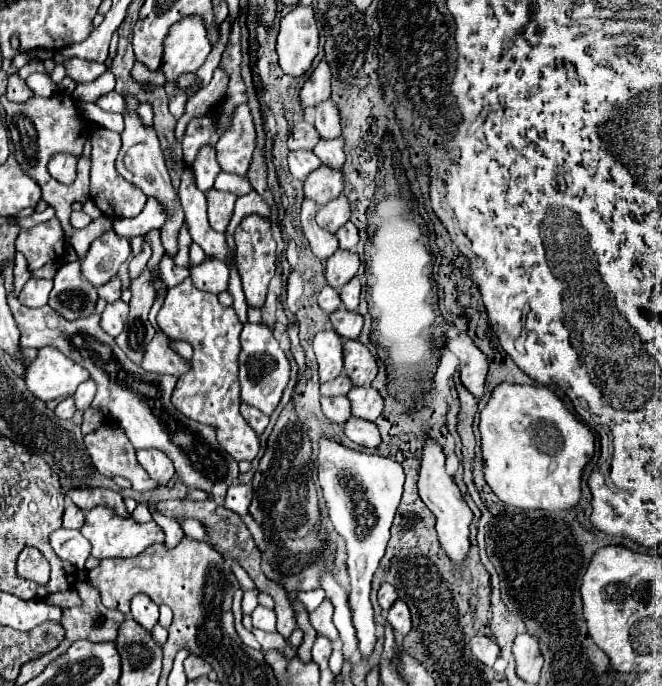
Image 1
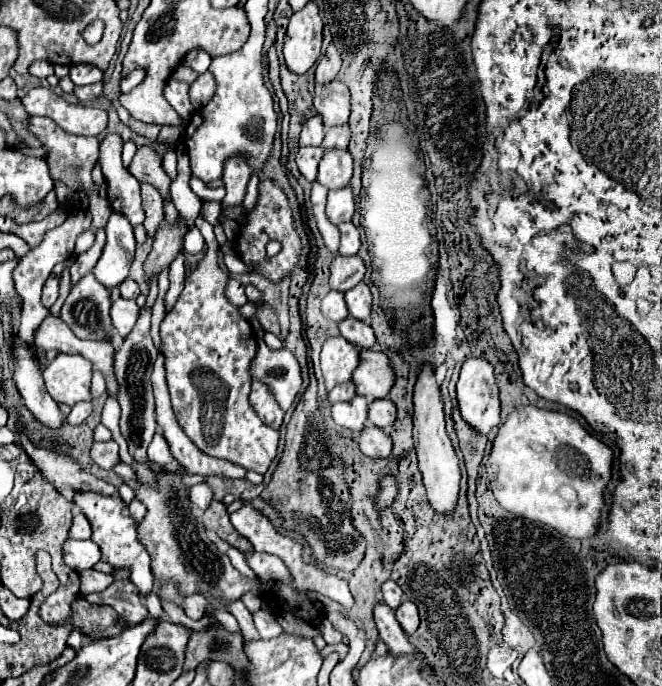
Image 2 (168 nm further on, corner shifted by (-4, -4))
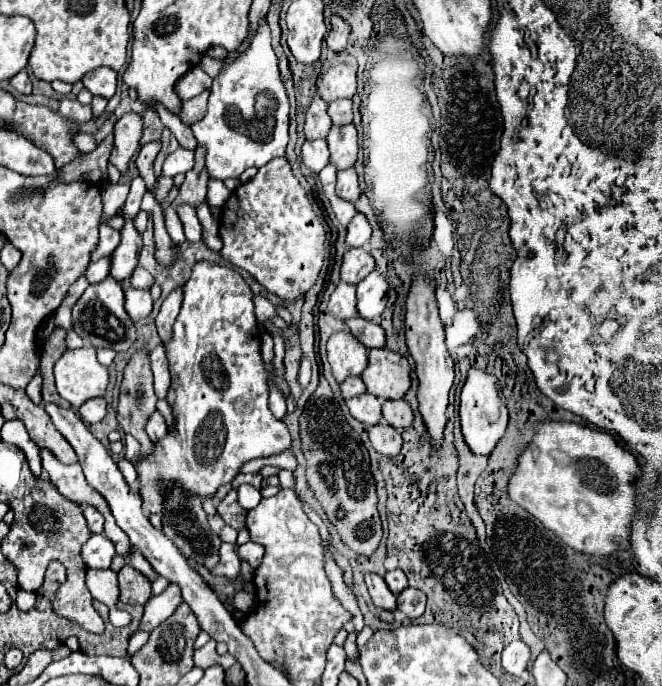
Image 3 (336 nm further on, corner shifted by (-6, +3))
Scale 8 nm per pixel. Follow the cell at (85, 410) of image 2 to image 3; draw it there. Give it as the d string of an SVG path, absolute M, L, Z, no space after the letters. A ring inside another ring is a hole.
M90 398L88 402L84 402L84 406L78 408L78 412L86 424L100 422L106 414L106 400L104 398Z

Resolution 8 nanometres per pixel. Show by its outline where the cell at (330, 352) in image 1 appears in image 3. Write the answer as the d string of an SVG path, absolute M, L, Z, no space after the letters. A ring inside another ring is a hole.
M348 330L332 334L332 338L328 338L326 352L336 382L344 382L348 376L360 376L368 366L368 348L352 338Z

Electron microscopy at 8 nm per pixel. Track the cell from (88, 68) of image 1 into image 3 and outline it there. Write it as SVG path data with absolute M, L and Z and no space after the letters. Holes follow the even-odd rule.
M96 68L88 74L84 74L82 78L82 84L92 92L92 94L98 94L98 96L104 96L104 98L112 98L112 94L116 92L116 70L112 68Z

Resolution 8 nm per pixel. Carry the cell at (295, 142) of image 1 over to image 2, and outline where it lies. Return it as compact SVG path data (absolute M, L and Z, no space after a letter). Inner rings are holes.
M316 115L304 123L302 133L300 133L300 147L320 145L322 141L324 141L324 123L322 123L322 117Z

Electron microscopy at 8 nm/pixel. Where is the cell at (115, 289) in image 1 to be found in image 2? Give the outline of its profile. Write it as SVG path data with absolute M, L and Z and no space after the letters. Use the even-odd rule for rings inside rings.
M126 279L122 285L120 285L120 291L122 291L122 297L124 299L136 299L140 295L140 287L134 279Z

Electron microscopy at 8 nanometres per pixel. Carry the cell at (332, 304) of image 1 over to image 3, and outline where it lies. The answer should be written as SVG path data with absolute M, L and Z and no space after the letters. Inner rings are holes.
M340 282L336 286L336 290L330 294L328 312L332 316L340 318L340 320L348 320L348 318L358 316L358 310L356 310L356 288L350 286L350 284Z

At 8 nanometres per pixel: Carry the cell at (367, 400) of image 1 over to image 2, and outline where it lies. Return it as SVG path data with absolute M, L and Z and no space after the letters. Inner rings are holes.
M378 399L370 403L370 419L372 425L388 429L396 421L396 405L390 399Z

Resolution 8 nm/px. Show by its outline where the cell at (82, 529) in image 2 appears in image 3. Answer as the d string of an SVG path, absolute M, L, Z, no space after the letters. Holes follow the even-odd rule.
M86 506L84 508L84 518L86 518L86 524L88 524L88 528L94 532L94 534L98 534L98 532L102 532L102 524L104 524L104 516L94 508L94 506Z

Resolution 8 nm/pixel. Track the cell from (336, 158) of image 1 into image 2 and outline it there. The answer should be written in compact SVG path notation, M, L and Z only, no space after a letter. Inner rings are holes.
M344 123L344 125L330 127L326 131L322 147L324 149L348 149L348 141L350 141L350 127L348 123Z

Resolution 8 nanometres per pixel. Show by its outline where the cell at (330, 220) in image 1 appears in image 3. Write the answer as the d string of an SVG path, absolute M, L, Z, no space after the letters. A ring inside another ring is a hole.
M354 168L348 170L340 170L338 172L338 182L336 182L336 194L340 198L344 198L346 202L356 202L360 196L360 188L358 188L358 176Z

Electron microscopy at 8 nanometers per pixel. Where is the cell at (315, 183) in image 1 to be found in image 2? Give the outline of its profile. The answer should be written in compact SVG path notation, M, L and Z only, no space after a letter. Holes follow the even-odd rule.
M328 149L320 161L318 181L328 189L338 189L350 183L352 177L352 157L344 149Z

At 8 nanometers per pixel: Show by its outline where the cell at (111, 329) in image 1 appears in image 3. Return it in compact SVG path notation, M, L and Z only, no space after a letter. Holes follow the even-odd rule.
M126 288L124 290L126 296L126 312L128 316L138 322L142 318L146 318L152 312L152 298L148 290L136 290L136 288Z

